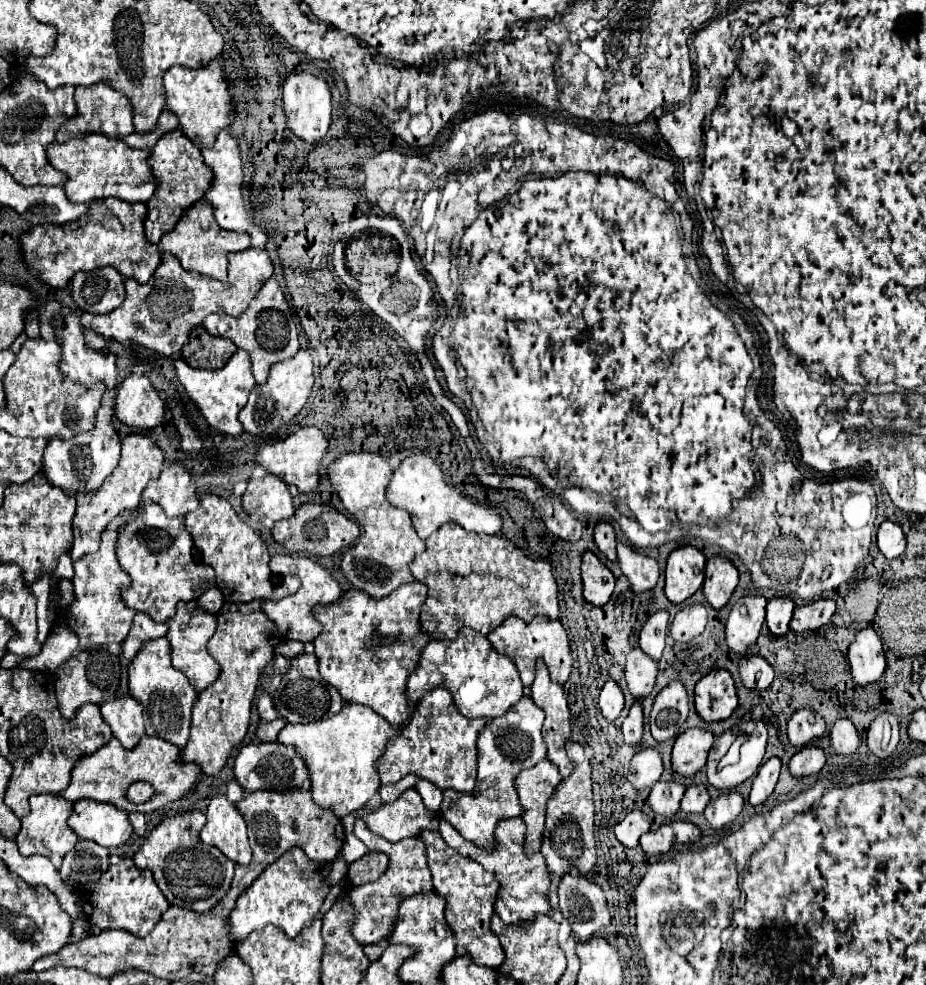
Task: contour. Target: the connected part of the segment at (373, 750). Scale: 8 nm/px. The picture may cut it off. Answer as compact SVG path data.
M345 704L341 712L327 720L311 724L285 724L277 736L277 742L297 748L297 756L301 756L309 768L315 802L325 808L333 808L335 816L343 818L363 808L379 790L379 774L375 770L375 762L385 752L387 742L393 736L399 736L403 728L405 724L397 728L389 726L367 706Z

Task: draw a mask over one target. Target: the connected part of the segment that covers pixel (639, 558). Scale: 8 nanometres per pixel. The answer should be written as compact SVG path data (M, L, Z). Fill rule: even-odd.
M621 542L617 544L617 558L619 558L619 566L621 566L623 574L627 576L627 580L631 582L631 590L635 594L643 594L657 584L657 580L659 580L657 560L643 556Z

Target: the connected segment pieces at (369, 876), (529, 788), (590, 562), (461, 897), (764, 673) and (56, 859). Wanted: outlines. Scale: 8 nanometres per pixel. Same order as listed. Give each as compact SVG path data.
M367 852L363 858L355 860L347 870L347 882L359 886L365 882L375 882L387 870L389 858L381 852Z
M545 758L539 760L533 768L523 770L517 776L517 794L523 808L521 818L527 824L525 834L525 854L539 852L543 838L543 822L545 822L545 804L553 794L553 788L559 784L561 774L557 766Z
M585 552L581 574L583 574L583 598L593 606L605 606L615 586L613 572L607 566L603 566L593 552Z
M425 830L419 834L419 838L425 844L425 856L433 876L433 886L445 898L445 920L455 936L457 954L469 954L477 964L499 968L505 960L505 954L499 944L499 938L491 932L489 926L499 882L475 860L465 856L459 858L459 852L447 846L437 830Z
M759 656L741 658L739 672L743 686L749 690L767 690L773 682L773 668Z
M37 794L29 800L29 804L31 804L31 812L25 818L21 818L21 830L17 832L19 852L21 856L33 856L33 854L47 856L59 868L65 852L69 852L79 840L77 834L67 826L67 818L71 814L73 804L57 794Z

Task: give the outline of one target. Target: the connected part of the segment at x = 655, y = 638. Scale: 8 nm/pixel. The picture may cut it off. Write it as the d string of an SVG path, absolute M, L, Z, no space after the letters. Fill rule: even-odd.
M665 610L655 612L643 626L639 634L639 646L641 650L653 658L659 660L665 648L665 638L667 638L667 624L669 624L669 614Z

